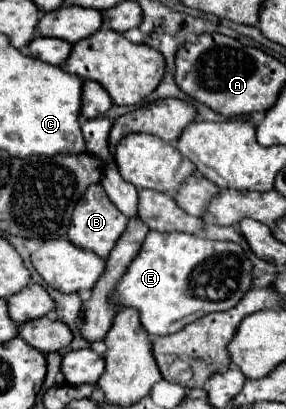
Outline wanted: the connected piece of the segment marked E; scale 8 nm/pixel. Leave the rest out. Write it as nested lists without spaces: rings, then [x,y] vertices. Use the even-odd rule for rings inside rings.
[[[148,232],[138,258],[128,266],[126,274],[118,282],[112,300],[118,300],[120,306],[132,306],[140,312],[140,322],[144,330],[152,336],[164,336],[178,332],[188,322],[194,322],[210,312],[230,310],[252,286],[252,262],[244,248],[236,242],[218,242],[204,236],[192,236],[186,232]]]

